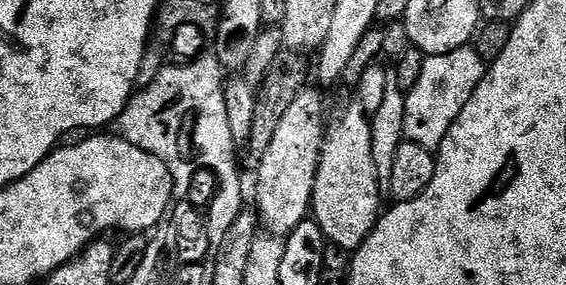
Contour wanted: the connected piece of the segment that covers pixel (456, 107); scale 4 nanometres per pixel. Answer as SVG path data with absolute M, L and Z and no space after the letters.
M471 44L449 53L433 53L425 56L422 63L422 75L418 75L418 83L406 93L405 138L418 147L439 150L446 139L450 127L462 115L462 107L470 103L478 83L482 83L486 72L486 62Z

